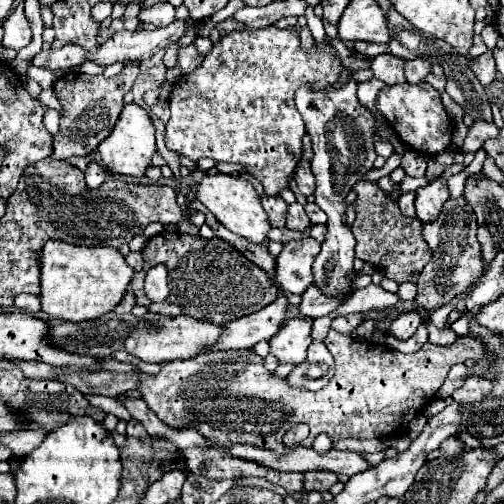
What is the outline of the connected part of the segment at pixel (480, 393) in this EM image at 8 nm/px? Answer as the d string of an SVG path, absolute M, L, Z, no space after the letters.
M466 379L466 383L460 389L454 391L452 399L458 405L476 403L476 401L482 401L482 397L490 391L492 391L492 381L490 379Z

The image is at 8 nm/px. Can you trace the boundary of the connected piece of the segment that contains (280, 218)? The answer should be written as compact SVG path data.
M262 195L262 205L270 217L270 225L272 227L284 227L288 203L278 195Z

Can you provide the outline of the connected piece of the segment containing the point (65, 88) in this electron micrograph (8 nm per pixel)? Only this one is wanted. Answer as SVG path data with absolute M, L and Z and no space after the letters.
M128 63L122 73L114 77L92 77L84 73L66 73L55 82L53 90L56 93L64 113L60 117L60 135L54 137L54 159L66 159L70 155L88 155L92 153L98 143L110 135L114 129L114 123L118 121L118 115L124 107L124 95L132 89L134 81L138 77L138 65Z

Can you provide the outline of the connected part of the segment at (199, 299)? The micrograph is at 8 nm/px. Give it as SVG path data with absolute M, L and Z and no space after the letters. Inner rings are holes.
M162 231L160 235L148 239L146 247L142 249L142 257L144 257L144 269L134 275L130 289L134 289L136 303L144 305L152 313L160 313L166 317L190 315L198 321L222 325L226 323L226 317L228 321L232 321L232 319L250 315L270 305L278 297L278 289L260 267L252 265L232 245L228 245L226 241L218 241L216 237L206 241L200 235ZM158 263L164 263L168 267L170 295L160 303L150 303L144 295L144 277L148 269L152 269ZM222 295L230 295L228 311L226 311L226 303L222 301Z

